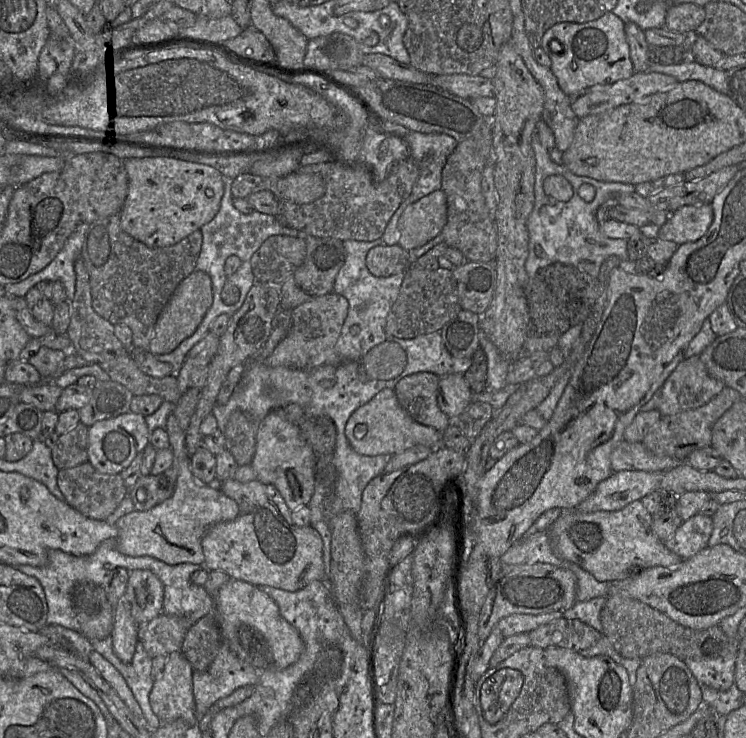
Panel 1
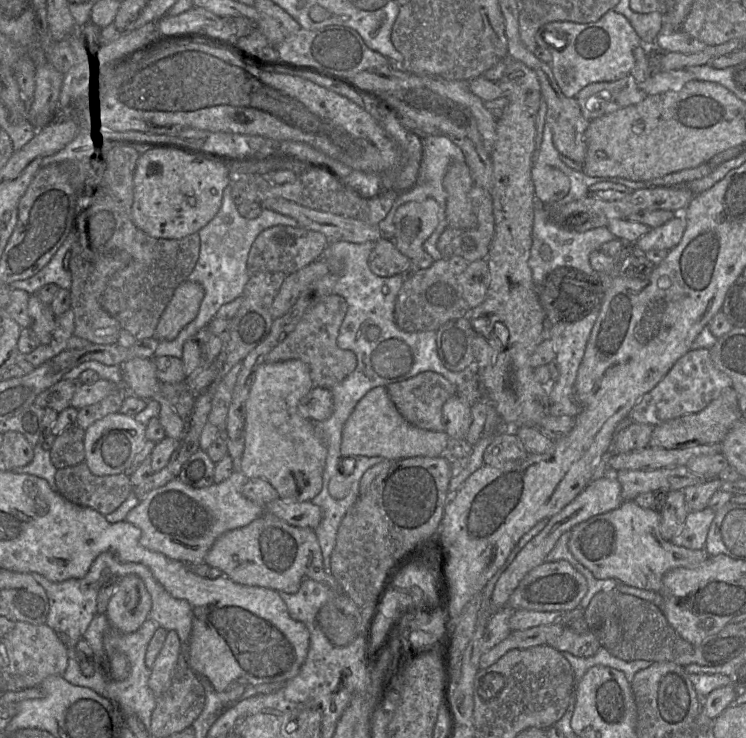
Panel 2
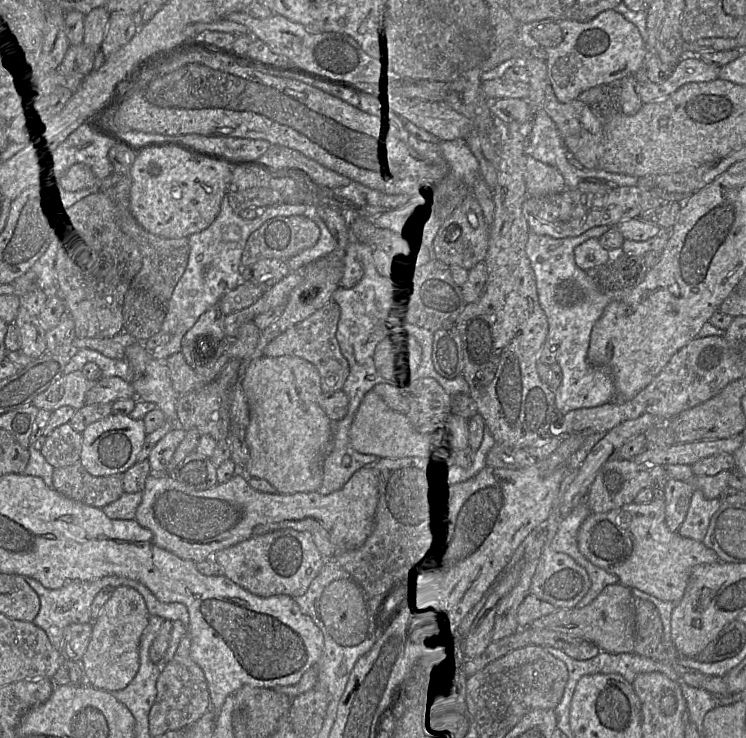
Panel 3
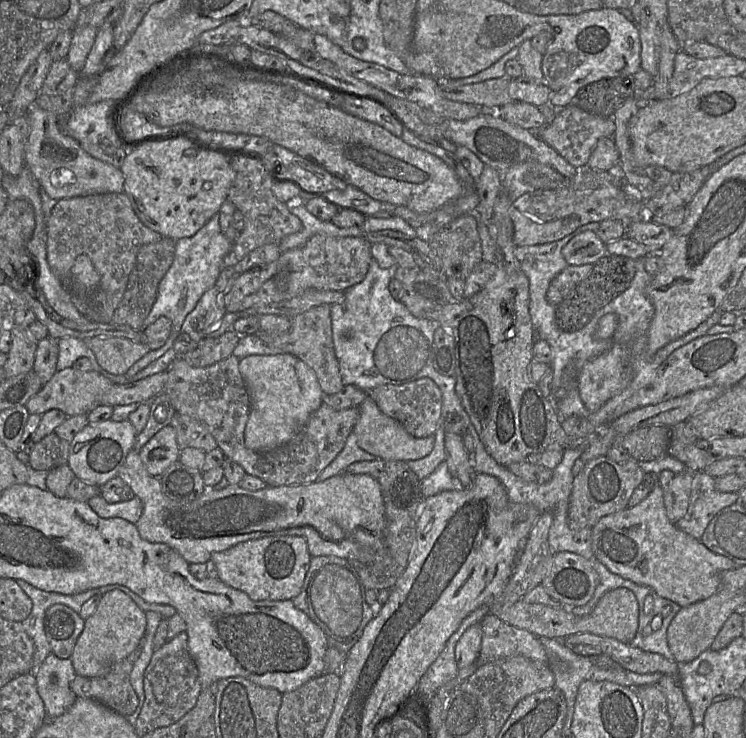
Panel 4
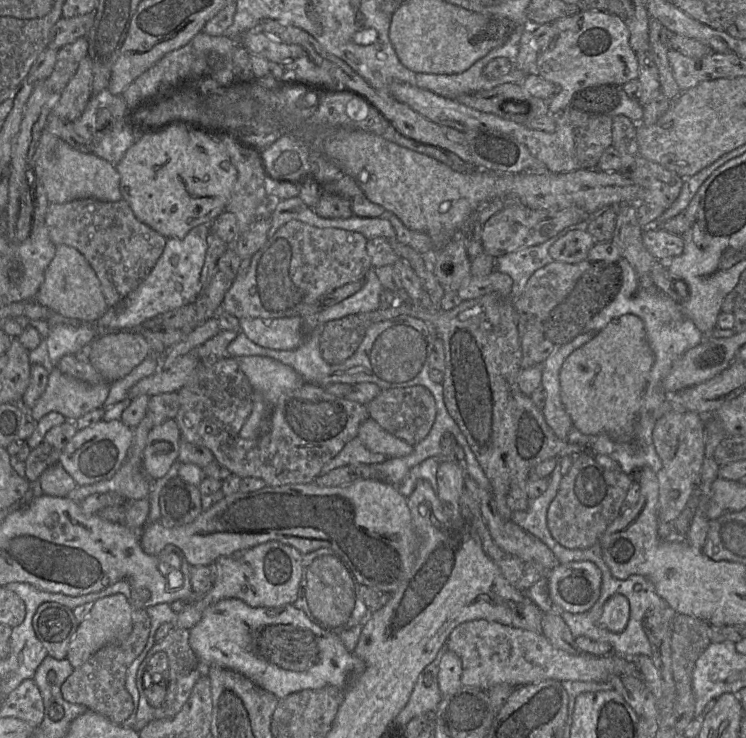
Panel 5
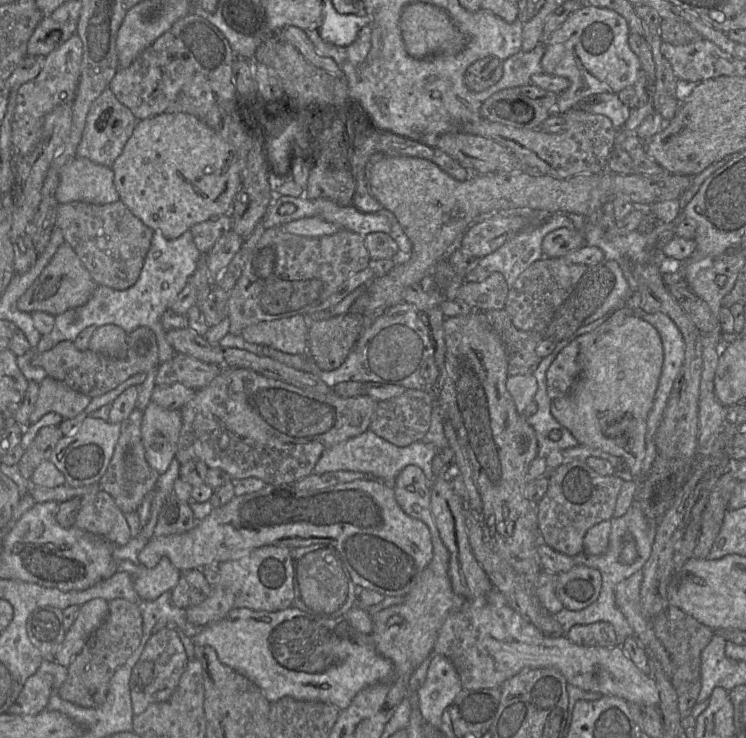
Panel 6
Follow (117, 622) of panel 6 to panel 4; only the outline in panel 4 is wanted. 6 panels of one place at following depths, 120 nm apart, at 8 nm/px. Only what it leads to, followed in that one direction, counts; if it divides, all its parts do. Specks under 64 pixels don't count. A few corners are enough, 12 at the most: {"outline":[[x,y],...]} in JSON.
{"outline":[[140,645],[103,676],[77,675],[77,697],[124,717],[138,705],[130,675]]}

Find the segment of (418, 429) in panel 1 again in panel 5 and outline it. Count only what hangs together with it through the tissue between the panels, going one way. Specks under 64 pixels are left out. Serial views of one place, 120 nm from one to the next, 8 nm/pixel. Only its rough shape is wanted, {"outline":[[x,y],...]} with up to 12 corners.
{"outline":[[369,417],[358,436],[370,451],[408,456],[414,445],[390,434]]}

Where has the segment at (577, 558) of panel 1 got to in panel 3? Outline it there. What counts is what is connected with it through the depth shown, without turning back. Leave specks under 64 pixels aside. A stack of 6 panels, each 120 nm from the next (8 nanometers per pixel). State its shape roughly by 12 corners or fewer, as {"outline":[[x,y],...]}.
{"outline":[[665,501],[591,513],[580,552],[621,584],[672,603],[720,561],[672,532]]}

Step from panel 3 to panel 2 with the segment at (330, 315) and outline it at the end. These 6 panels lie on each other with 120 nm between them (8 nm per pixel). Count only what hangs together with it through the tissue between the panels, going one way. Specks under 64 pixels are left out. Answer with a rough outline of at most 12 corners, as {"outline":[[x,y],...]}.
{"outline":[[331,294],[266,357],[301,360],[314,387],[331,389],[357,367],[338,347],[348,310]]}

